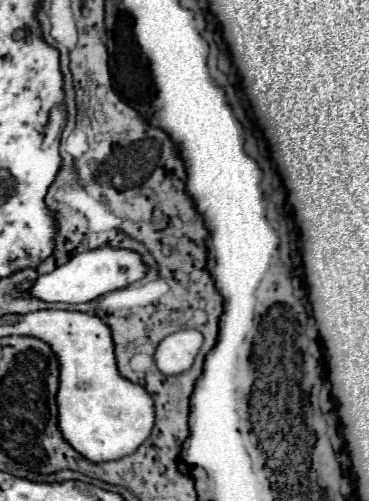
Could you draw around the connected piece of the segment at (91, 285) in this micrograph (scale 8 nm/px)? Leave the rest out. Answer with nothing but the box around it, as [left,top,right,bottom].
[28,247,146,303]

